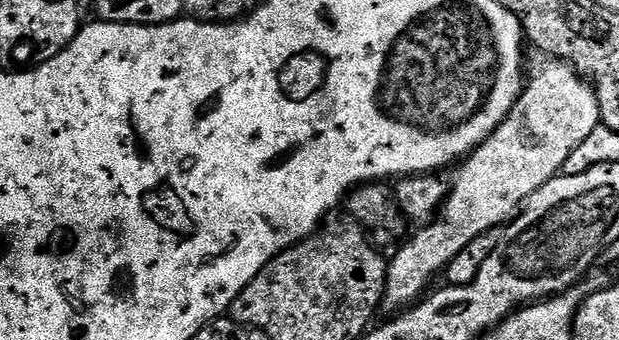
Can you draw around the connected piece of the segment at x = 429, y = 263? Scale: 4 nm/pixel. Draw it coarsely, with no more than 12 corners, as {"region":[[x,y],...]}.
{"region":[[555,60],[462,163],[441,216],[387,264],[381,303],[418,303],[510,223],[601,125]]}

